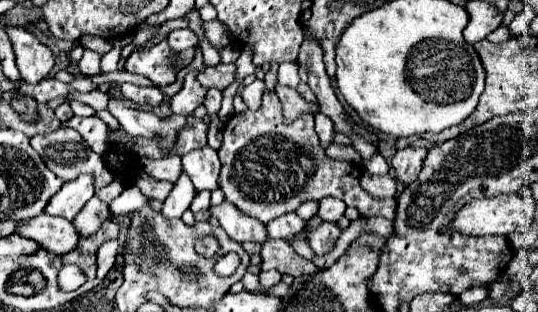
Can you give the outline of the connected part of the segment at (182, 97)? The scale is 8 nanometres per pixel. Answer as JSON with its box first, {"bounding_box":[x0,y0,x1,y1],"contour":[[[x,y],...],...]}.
{"bounding_box":[169,63,207,115],"contour":[[[203,63],[201,67],[195,67],[193,71],[189,71],[189,73],[185,75],[185,85],[183,85],[183,89],[181,89],[177,95],[171,97],[169,107],[173,109],[175,115],[187,115],[187,113],[195,111],[199,105],[203,105],[203,99],[205,99],[207,89],[197,81],[197,75],[199,75],[201,71],[205,71],[205,67],[207,67],[207,65]]]}

